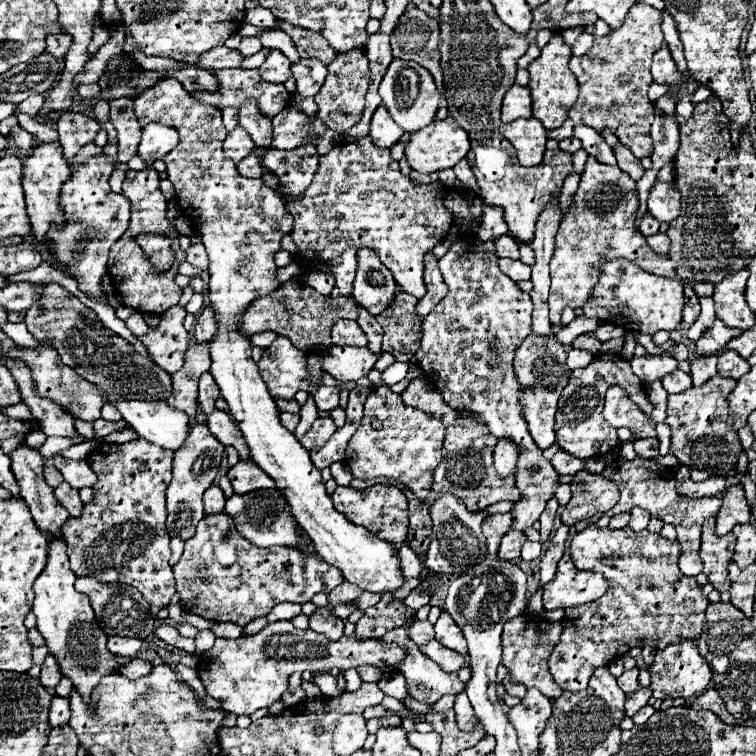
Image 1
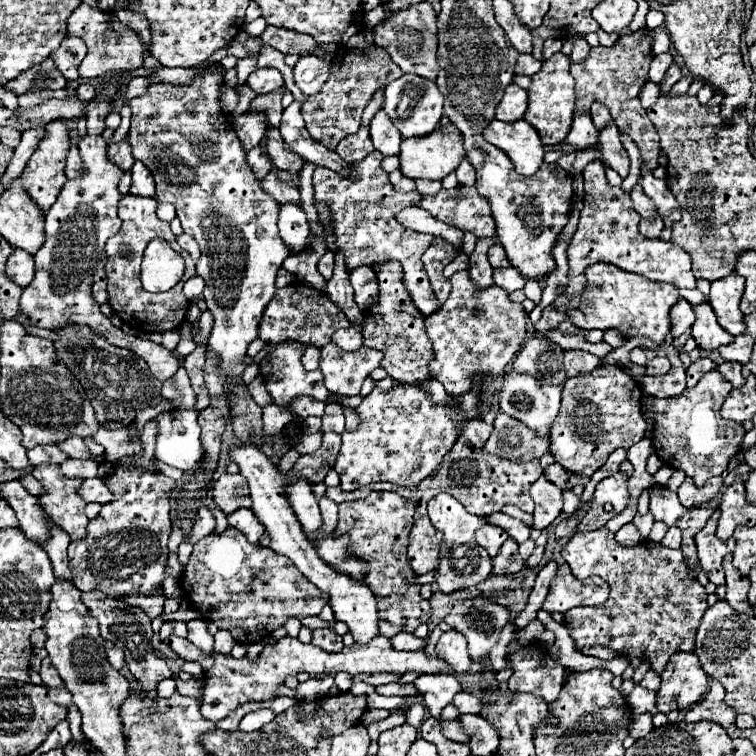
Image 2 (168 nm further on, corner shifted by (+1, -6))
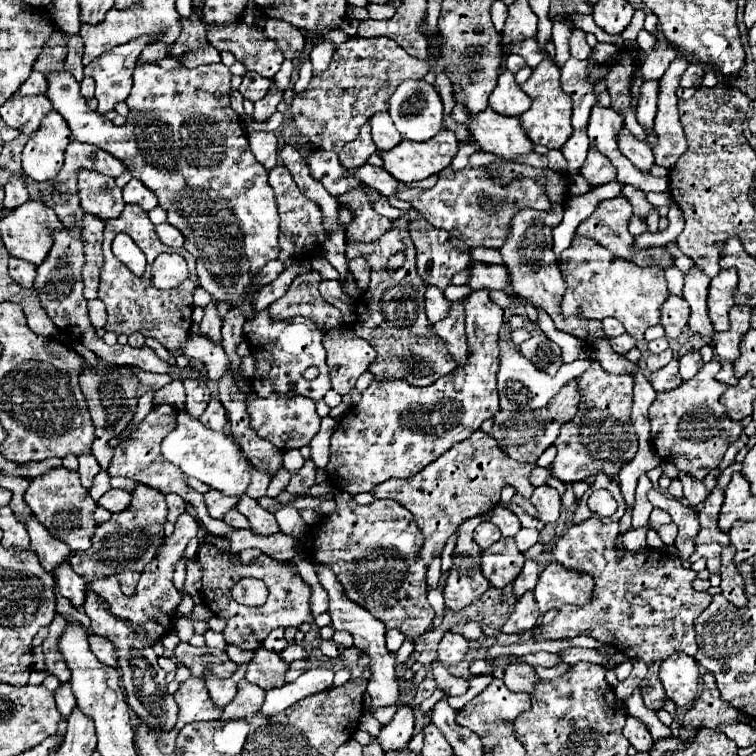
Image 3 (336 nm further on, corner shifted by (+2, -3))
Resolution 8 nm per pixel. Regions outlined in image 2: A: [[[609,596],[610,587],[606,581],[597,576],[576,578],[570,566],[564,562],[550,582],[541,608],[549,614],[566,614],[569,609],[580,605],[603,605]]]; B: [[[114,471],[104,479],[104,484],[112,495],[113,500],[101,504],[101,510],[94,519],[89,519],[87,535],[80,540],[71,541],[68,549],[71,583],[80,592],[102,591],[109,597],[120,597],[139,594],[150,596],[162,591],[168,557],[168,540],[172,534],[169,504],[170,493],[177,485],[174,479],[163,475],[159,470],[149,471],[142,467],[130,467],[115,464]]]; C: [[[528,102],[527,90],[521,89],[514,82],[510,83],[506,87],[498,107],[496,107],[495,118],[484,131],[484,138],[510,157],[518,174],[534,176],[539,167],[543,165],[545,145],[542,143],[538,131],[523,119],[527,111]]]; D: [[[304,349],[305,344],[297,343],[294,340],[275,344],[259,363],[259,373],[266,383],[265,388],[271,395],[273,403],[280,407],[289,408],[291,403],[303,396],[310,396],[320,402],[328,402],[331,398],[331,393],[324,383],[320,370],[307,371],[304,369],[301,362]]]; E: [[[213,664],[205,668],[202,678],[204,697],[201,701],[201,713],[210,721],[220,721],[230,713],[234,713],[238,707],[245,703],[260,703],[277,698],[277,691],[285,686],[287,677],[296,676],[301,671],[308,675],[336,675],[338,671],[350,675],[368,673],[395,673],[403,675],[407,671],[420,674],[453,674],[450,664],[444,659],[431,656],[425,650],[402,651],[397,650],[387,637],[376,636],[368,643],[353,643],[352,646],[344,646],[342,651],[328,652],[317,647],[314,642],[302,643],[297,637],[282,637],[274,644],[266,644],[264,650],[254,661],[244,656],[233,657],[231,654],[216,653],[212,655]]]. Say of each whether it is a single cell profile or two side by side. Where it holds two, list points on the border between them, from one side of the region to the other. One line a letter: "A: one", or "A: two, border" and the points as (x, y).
A: one
B: one
C: two, border (494, 118), (508, 122), (522, 119)
D: one
E: one

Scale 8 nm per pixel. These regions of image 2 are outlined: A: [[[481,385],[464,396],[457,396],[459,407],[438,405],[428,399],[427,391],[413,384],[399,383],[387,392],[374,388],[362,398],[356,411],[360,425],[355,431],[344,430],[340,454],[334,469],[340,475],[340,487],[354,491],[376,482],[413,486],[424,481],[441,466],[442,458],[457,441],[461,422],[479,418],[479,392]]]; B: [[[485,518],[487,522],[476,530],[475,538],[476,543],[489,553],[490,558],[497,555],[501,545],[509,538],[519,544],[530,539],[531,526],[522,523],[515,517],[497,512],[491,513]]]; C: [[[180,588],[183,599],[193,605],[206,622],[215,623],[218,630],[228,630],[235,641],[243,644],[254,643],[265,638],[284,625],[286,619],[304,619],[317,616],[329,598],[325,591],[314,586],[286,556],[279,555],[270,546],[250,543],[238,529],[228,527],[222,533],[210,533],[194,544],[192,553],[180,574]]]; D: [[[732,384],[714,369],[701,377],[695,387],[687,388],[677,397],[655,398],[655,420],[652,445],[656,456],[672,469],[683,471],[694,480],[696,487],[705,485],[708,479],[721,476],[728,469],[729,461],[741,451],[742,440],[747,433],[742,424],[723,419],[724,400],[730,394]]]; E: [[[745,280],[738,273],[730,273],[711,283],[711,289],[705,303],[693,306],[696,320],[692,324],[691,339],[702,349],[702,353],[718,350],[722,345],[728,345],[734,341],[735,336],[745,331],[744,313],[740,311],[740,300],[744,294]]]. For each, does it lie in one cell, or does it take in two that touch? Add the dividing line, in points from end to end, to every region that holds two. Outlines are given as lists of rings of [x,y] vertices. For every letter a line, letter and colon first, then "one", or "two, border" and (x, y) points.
A: one
B: two, border (487, 522), (500, 526), (509, 537)
C: one
D: one
E: two, border (707, 299), (717, 322), (725, 330), (735, 335)

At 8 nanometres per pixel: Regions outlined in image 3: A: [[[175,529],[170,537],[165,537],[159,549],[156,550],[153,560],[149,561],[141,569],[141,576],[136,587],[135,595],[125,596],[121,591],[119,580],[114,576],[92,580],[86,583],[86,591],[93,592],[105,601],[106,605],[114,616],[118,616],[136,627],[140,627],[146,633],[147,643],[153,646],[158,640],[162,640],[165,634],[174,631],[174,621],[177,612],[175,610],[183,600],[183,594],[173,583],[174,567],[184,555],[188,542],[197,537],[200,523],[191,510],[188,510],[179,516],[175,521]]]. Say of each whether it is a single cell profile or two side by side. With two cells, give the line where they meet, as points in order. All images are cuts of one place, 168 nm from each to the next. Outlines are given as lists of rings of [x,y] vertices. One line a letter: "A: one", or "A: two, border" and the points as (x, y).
A: one

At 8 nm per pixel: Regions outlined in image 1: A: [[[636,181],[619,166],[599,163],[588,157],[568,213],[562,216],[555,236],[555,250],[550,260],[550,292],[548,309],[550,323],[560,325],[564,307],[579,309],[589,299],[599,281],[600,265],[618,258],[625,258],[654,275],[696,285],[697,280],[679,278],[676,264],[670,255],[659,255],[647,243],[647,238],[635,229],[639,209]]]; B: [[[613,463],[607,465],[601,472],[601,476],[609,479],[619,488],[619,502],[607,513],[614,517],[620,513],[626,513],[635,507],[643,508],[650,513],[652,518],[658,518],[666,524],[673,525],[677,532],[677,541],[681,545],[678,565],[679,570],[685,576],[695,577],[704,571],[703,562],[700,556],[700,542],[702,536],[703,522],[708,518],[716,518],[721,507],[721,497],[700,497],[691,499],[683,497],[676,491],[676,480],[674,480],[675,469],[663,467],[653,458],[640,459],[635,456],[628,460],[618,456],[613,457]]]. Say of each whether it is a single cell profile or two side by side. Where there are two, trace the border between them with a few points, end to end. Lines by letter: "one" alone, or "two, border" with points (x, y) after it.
A: one
B: one

